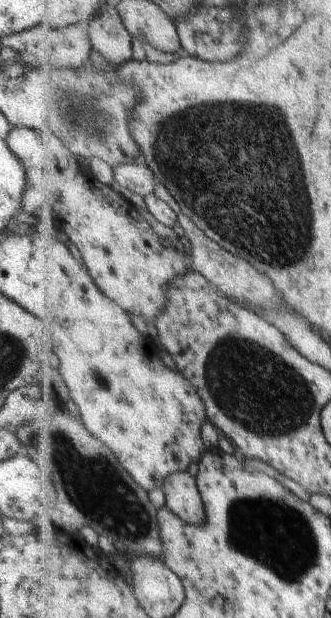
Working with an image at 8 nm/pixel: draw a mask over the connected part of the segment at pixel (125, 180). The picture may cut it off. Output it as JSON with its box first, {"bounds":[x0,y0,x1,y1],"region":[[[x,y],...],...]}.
{"bounds":[112,162,155,197],"region":[[[133,162],[128,164],[117,164],[112,168],[114,179],[126,189],[146,197],[154,193],[155,173],[148,165]]]}

